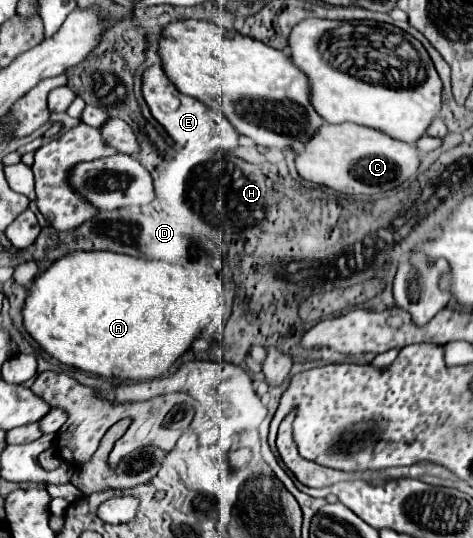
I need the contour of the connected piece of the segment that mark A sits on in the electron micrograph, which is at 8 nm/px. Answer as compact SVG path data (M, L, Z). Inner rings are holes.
M76 251L54 261L36 277L22 315L28 333L60 363L102 377L148 381L164 377L174 361L192 347L192 341L212 323L218 305L218 289L182 265L110 251Z

